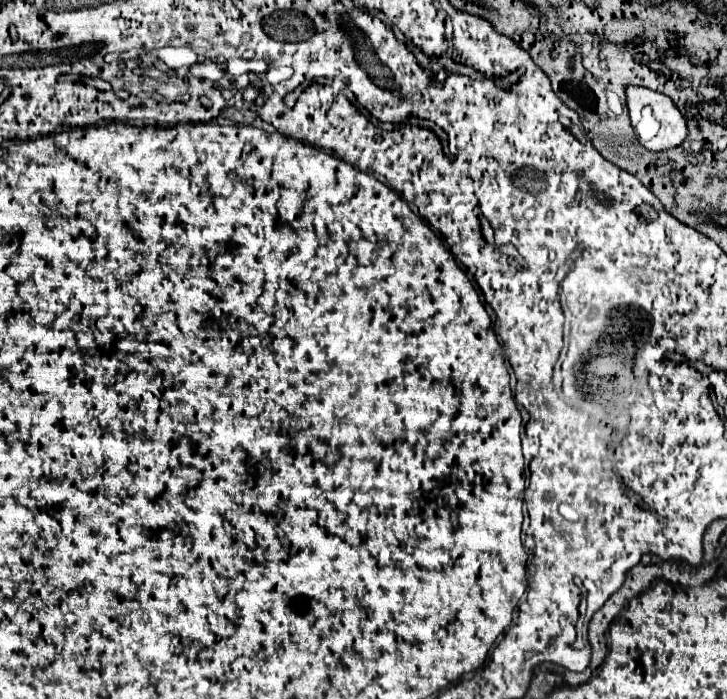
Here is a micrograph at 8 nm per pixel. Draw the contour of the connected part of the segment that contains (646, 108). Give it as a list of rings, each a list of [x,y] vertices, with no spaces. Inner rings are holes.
[[[628,87],[626,97],[628,97],[630,121],[632,121],[632,127],[635,129],[639,143],[642,143],[642,147],[646,147],[648,151],[666,151],[670,147],[682,145],[682,141],[686,139],[686,119],[676,109],[676,105],[672,103],[670,97],[650,91],[646,87]]]

